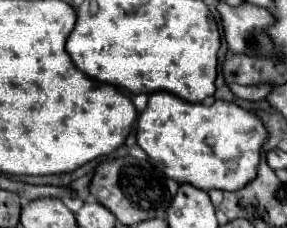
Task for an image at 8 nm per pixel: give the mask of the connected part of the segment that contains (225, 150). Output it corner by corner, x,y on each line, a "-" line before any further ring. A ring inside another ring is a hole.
152,92
146,110
138,116
136,142
148,158
162,166
168,178
202,190
240,190
256,176
266,128
244,108
216,100
210,106
190,104
170,92

